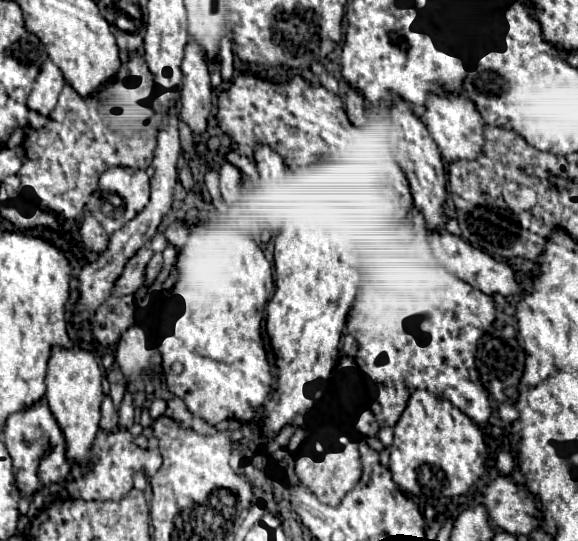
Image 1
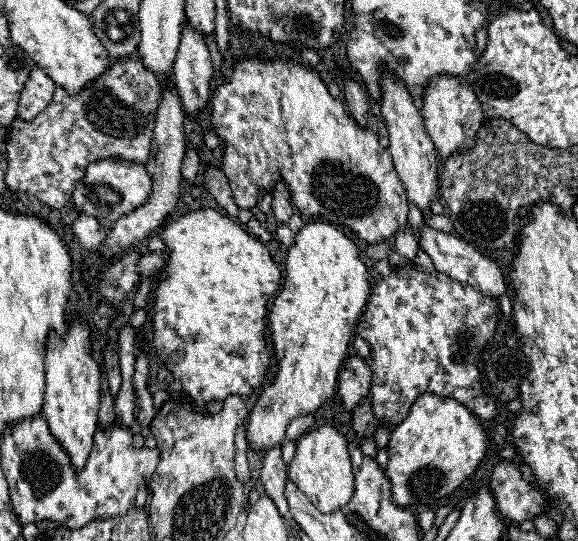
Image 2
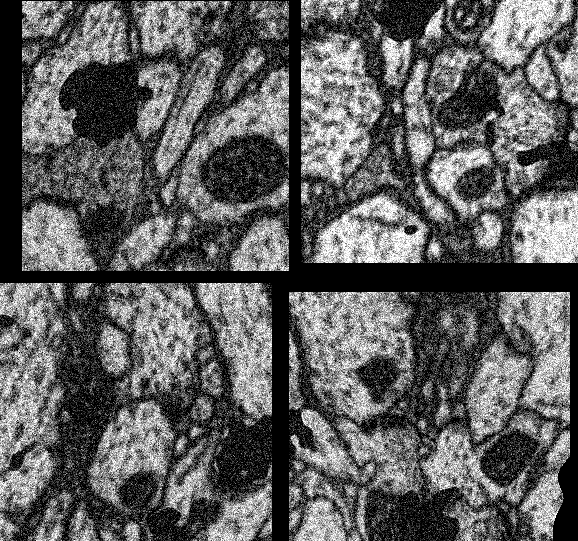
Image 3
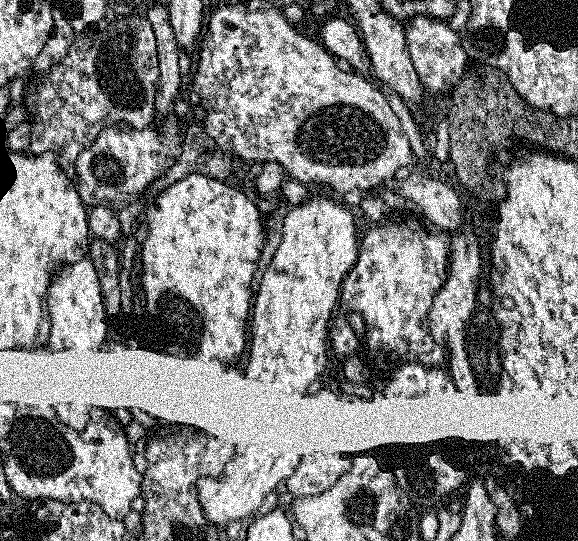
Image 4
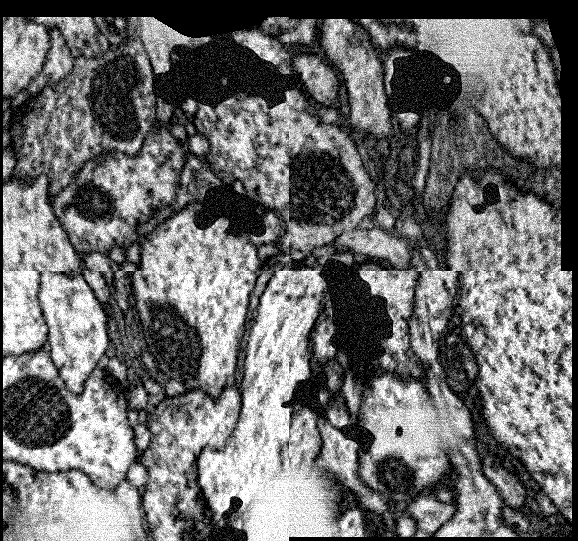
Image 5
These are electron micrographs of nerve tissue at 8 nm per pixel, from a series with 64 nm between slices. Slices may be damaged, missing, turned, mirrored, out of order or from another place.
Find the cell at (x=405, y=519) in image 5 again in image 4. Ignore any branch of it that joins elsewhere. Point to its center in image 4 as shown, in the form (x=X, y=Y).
(x=430, y=524)

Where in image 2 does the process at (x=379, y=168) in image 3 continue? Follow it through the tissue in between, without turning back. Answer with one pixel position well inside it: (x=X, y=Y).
(x=216, y=184)

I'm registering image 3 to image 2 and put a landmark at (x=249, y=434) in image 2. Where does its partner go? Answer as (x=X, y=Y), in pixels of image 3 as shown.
(x=335, y=451)

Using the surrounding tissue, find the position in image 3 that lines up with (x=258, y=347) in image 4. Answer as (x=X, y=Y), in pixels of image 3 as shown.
(x=306, y=389)

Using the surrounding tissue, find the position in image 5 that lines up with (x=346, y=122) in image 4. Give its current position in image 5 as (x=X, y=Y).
(x=319, y=177)

